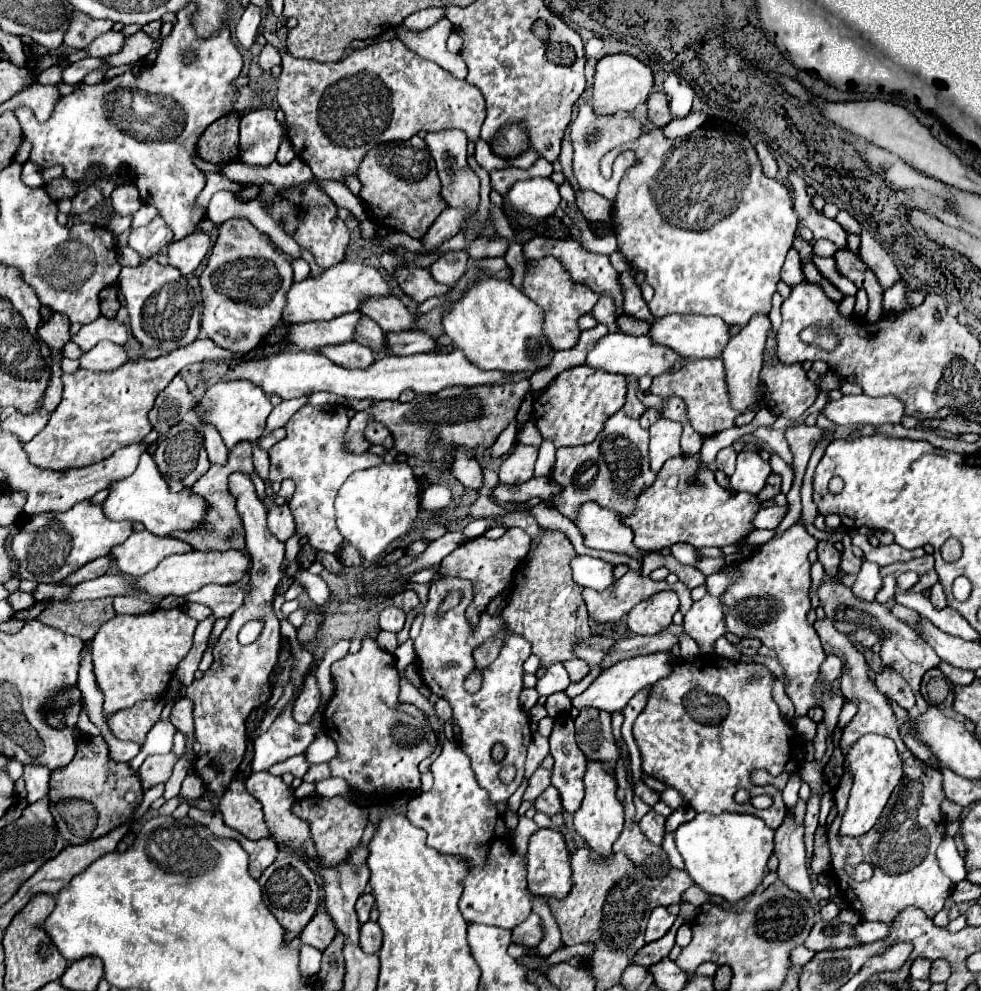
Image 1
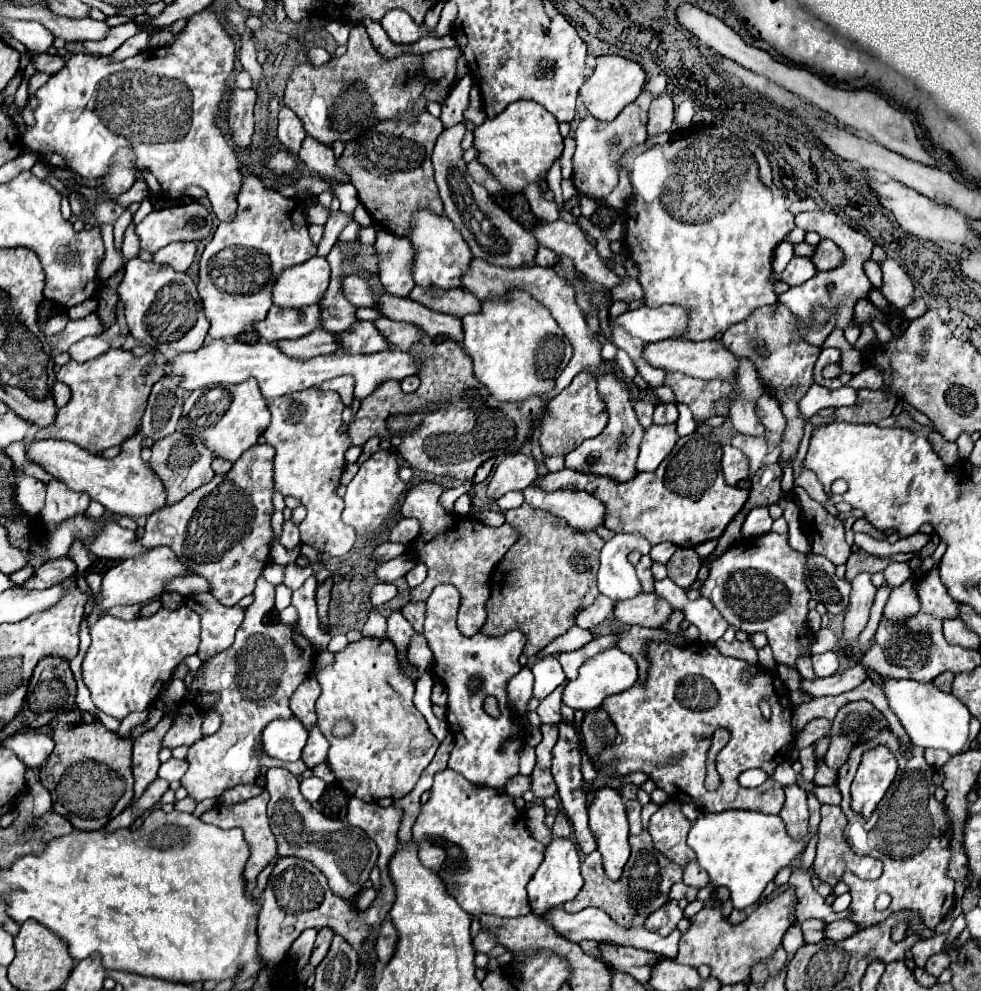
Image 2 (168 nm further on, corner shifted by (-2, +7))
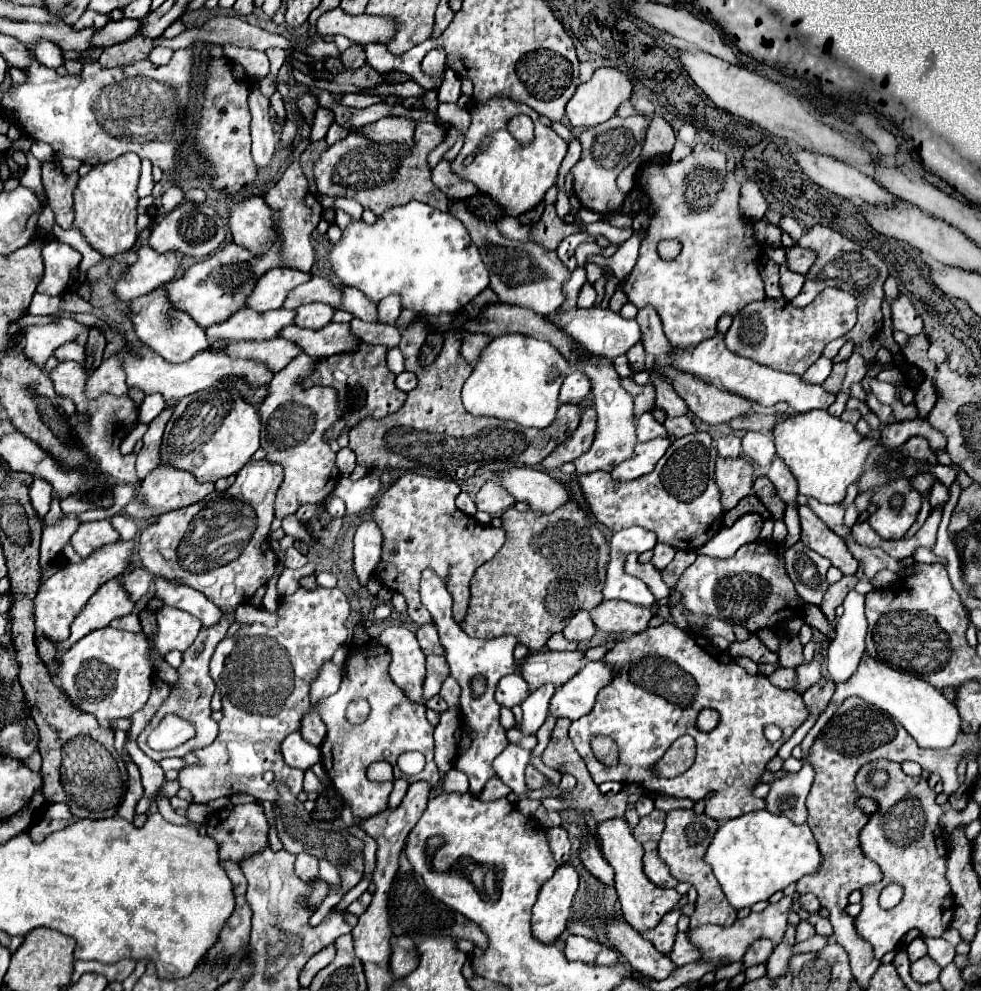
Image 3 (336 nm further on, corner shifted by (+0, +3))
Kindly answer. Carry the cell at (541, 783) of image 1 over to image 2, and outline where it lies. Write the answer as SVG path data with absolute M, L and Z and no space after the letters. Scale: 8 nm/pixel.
M517 775L517 777L513 777L513 781L509 781L509 785L505 785L503 791L511 797L521 797L527 789L531 789L531 779Z

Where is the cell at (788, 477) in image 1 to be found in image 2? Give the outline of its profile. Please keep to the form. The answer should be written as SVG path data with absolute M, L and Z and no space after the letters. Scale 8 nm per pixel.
M795 487L793 493L799 499L803 529L811 541L811 551L825 555L833 561L833 565L845 565L853 551L845 541L843 521L829 515L819 503L815 503L805 493L805 489Z

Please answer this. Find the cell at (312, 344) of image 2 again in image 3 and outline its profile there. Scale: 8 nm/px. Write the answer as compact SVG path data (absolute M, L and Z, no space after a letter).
M283 337L271 341L237 341L229 343L225 351L231 353L231 357L251 357L255 361L267 361L267 365L275 369L275 373L303 353L299 345Z

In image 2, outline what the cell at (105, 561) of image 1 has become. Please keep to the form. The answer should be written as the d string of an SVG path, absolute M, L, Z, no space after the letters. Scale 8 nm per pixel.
M69 557L47 561L39 569L35 569L31 579L25 581L21 587L23 589L47 589L47 587L59 585L59 581L71 577L71 573L75 573L75 563Z

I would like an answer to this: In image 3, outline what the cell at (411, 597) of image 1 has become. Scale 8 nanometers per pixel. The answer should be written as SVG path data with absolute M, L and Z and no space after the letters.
M425 623L417 629L417 639L425 655L443 655L443 647L439 643L439 635L433 623Z

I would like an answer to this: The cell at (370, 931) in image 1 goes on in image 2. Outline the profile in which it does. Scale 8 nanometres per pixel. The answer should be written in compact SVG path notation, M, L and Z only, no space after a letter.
M387 919L387 921L381 925L381 929L379 929L379 937L377 937L377 943L375 943L377 959L379 959L381 965L387 965L389 959L393 957L397 939L399 939L399 933L397 933L397 929L393 927L393 923Z

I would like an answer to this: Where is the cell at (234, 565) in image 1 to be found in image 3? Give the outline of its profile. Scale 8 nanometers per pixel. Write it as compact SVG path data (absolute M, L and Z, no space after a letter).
M131 563L123 575L119 575L99 587L99 591L85 605L83 613L79 613L79 617L75 617L75 621L71 623L71 637L67 641L63 641L63 645L59 645L61 651L73 647L81 637L91 633L93 629L107 627L109 621L113 621L115 617L123 617L133 611L135 601L125 591L123 577L133 573L135 569L137 569L137 565Z

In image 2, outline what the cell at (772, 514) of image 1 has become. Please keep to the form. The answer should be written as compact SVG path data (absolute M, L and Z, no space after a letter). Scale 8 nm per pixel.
M755 507L747 513L743 525L741 525L741 535L743 537L757 537L757 535L765 535L771 531L771 515L765 507Z

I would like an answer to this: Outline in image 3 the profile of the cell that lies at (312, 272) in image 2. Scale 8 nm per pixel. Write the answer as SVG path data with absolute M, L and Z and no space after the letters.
M275 267L259 279L259 285L255 285L255 293L251 293L251 301L247 301L247 307L255 309L259 313L271 311L271 309L281 309L281 307L271 307L271 305L283 305L287 295L297 285L307 283L311 277L313 277L311 273Z

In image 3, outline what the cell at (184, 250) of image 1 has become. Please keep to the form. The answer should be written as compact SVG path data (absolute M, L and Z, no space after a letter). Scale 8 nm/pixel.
M141 247L137 251L137 257L139 257L137 263L133 263L127 269L131 279L125 281L121 277L113 289L121 303L173 281L175 273L179 269L179 263L181 263L181 255L177 251L167 251L167 253L159 255L151 247Z

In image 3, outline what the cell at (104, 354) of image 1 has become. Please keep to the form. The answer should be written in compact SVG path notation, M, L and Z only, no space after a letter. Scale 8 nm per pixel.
M73 341L69 345L61 345L55 353L53 353L59 361L77 361L77 363L83 363L87 359L85 355L85 345Z

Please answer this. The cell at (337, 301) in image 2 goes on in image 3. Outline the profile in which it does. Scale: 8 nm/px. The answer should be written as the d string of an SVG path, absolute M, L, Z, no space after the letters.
M309 303L297 309L295 325L305 327L305 329L323 329L331 323L333 313L335 311L325 303Z

